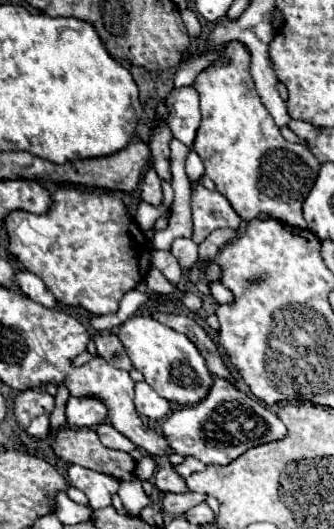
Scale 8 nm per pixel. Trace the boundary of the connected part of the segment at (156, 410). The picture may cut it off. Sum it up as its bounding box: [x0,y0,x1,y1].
[135,383,171,419]

